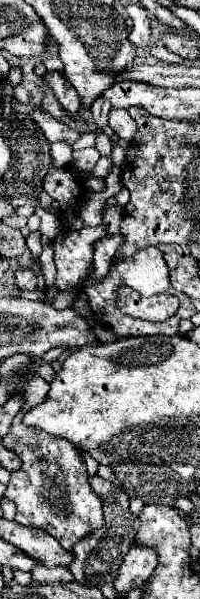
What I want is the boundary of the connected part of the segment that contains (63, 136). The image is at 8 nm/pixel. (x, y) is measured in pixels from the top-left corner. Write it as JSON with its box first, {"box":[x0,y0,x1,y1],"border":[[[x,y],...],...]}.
{"box":[33,113,79,143],"border":[[[35,113],[33,115],[33,119],[35,119],[35,123],[43,129],[43,133],[45,133],[45,137],[47,137],[47,141],[49,143],[55,143],[55,141],[67,141],[67,143],[75,143],[77,139],[79,139],[79,133],[77,131],[73,131],[73,129],[69,129],[67,125],[63,125],[61,121],[57,121],[55,117],[51,117],[49,113]]]}

